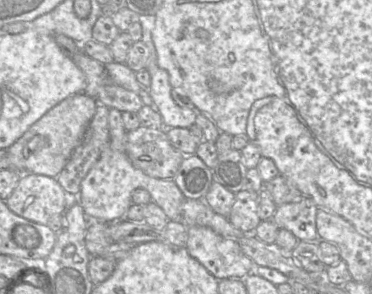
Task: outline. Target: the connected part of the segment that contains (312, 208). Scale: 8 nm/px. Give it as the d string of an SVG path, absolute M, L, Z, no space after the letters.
M302 195L294 202L278 206L272 219L279 229L289 230L299 241L318 241L318 209L312 198Z

